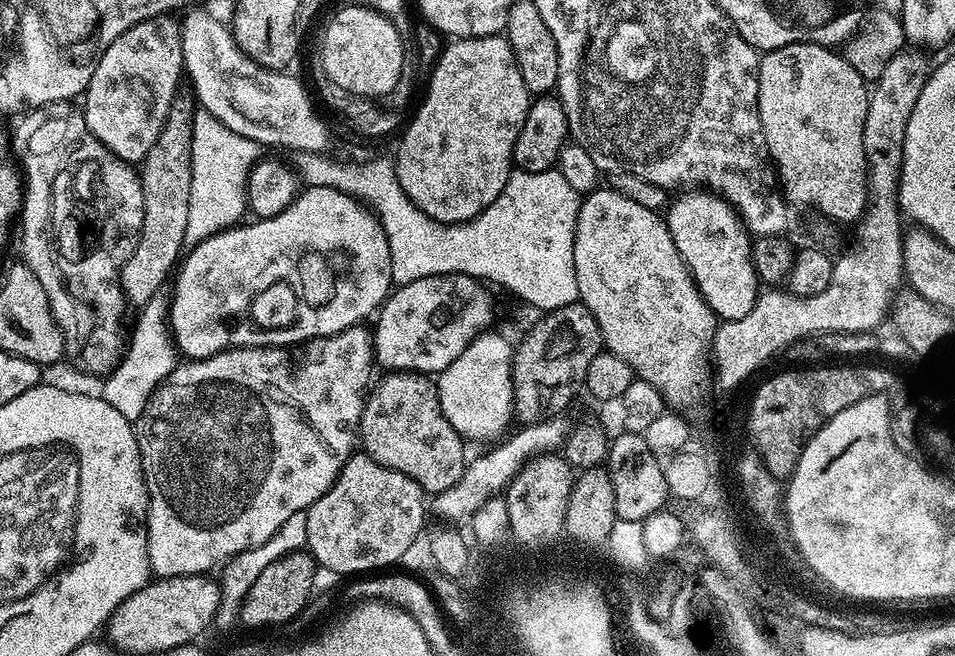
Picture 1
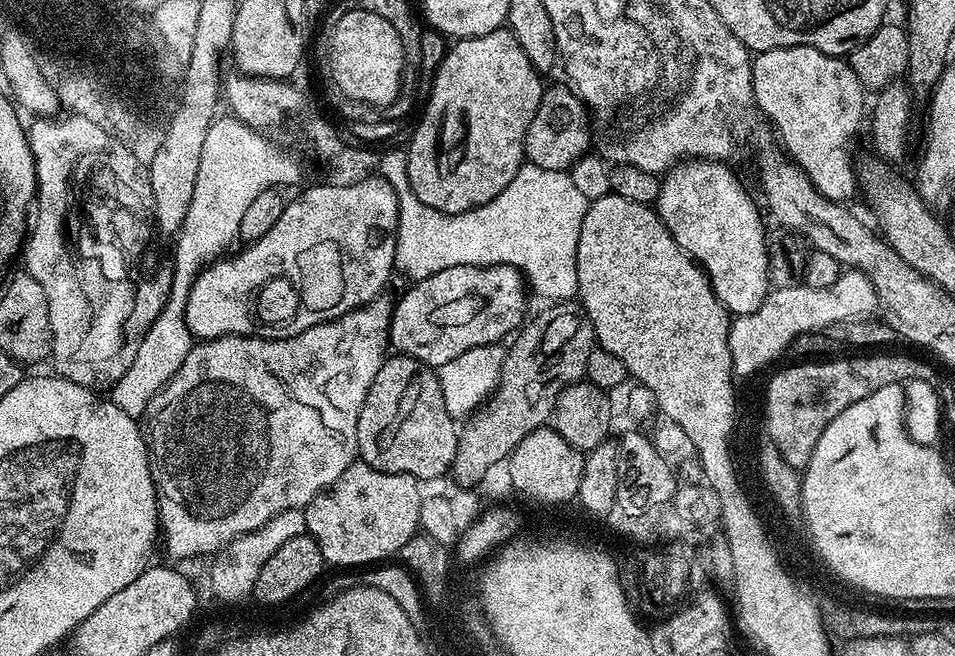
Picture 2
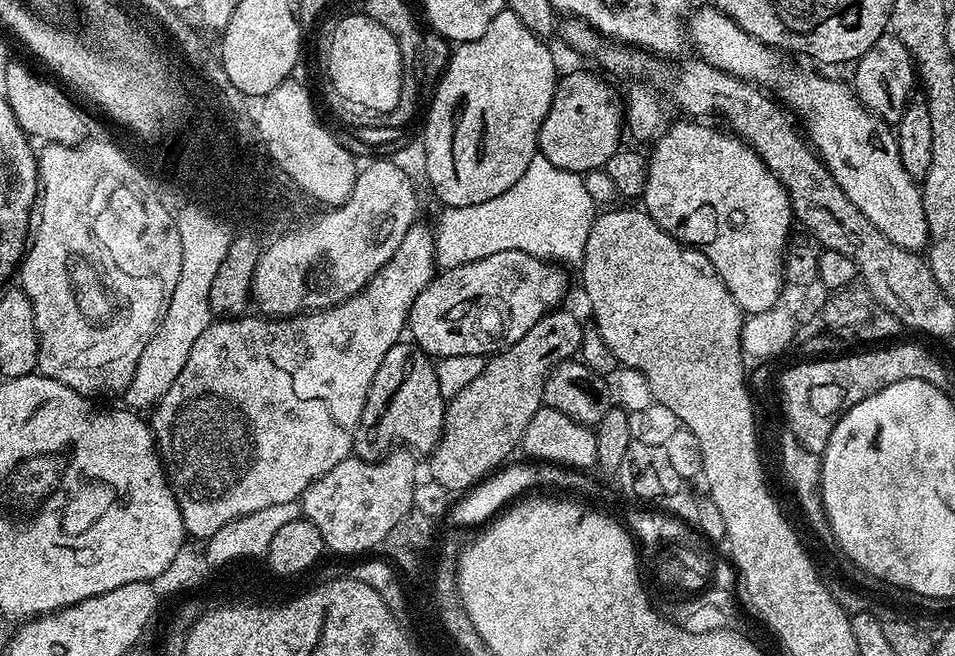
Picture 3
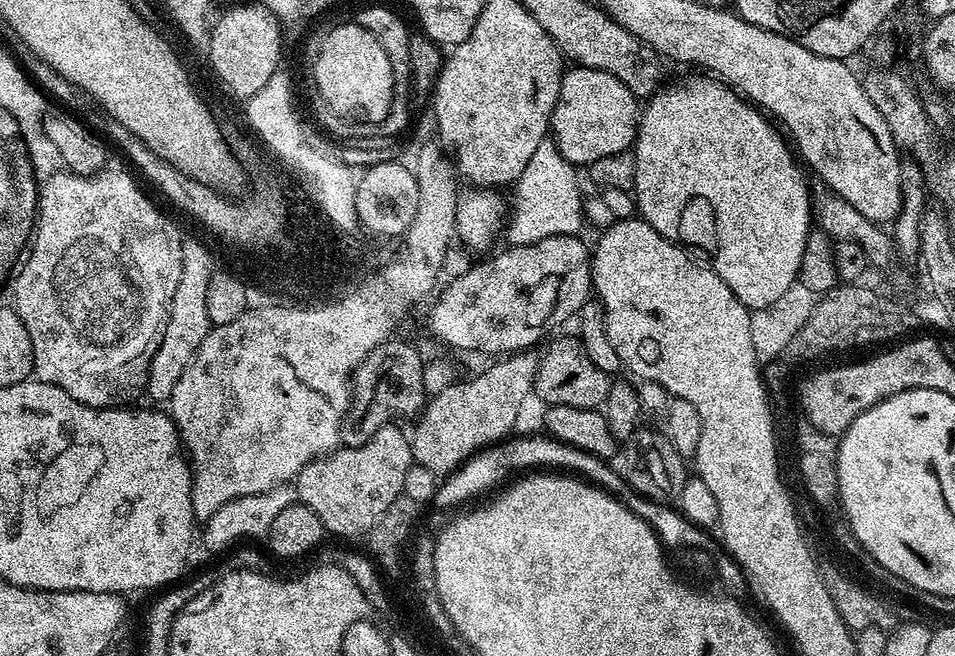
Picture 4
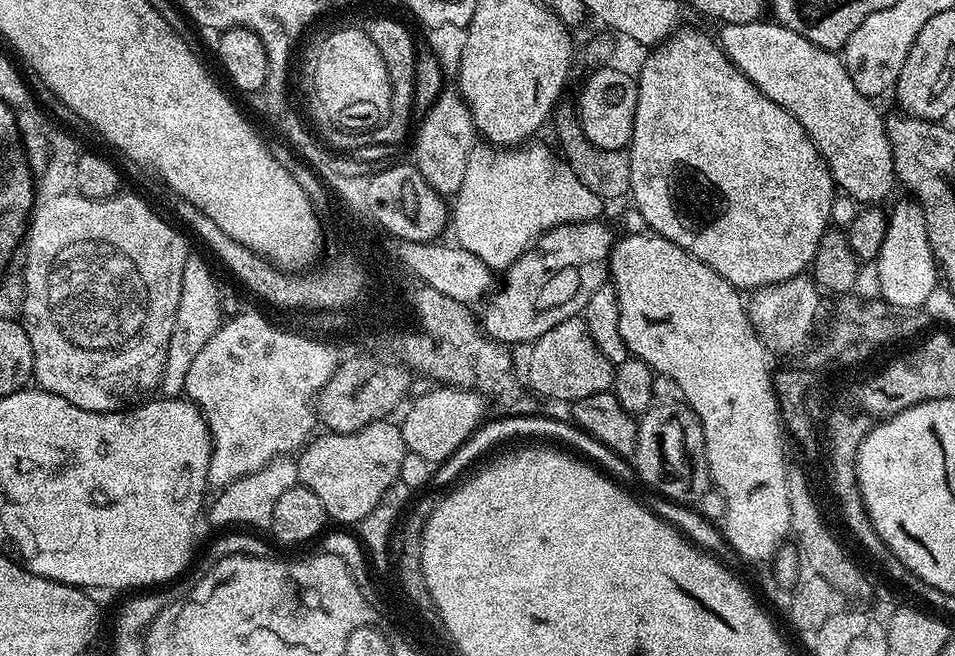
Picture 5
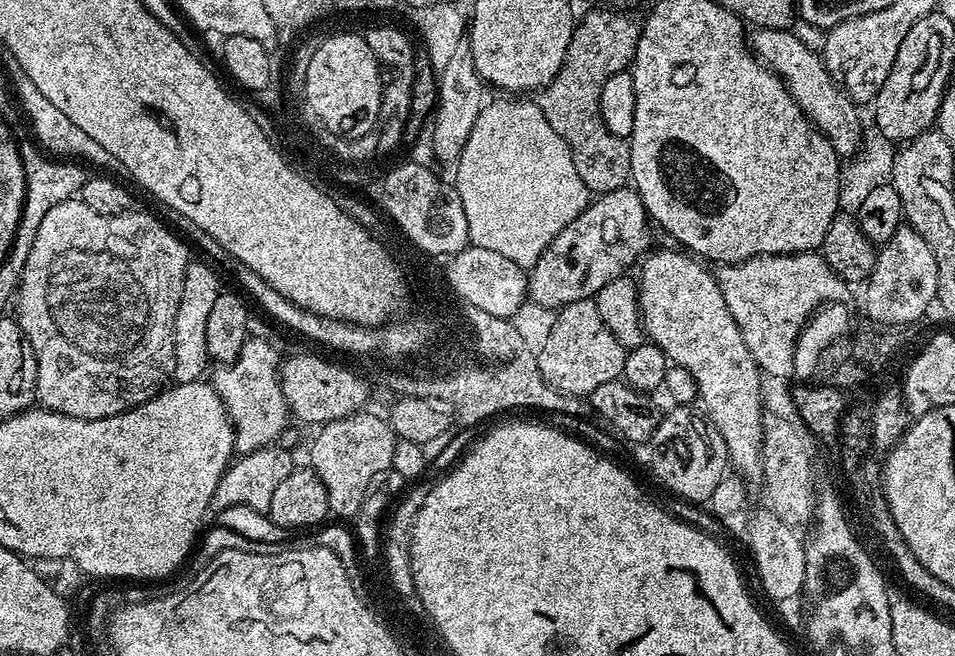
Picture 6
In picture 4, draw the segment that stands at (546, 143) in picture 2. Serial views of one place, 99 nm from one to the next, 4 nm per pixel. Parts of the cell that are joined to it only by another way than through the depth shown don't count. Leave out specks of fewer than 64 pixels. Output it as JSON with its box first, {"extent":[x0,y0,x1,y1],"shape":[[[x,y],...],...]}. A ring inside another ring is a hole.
{"extent":[550,66,641,166],"shape":[[[572,66],[560,80],[560,93],[552,111],[550,132],[562,158],[569,160],[573,166],[587,166],[598,162],[598,158],[627,152],[635,145],[641,111],[638,97],[614,74]]]}

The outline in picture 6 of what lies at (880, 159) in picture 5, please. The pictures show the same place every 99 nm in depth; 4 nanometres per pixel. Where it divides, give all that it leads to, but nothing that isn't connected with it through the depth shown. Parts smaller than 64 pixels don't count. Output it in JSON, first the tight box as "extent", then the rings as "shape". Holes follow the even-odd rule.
{"extent":[750,28,862,158],"shape":[[[757,28],[751,33],[750,47],[764,67],[775,72],[780,81],[788,87],[794,102],[808,115],[808,120],[834,146],[841,158],[852,158],[861,148],[862,127],[857,105],[832,79],[826,70],[821,53],[807,48],[792,30],[770,30]]]}

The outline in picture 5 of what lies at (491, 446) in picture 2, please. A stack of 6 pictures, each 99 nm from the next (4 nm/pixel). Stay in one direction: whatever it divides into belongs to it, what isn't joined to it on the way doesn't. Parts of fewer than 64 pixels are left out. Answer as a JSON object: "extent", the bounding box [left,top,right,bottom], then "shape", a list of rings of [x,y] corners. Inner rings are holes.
{"extent":[399,386,486,466],"shape":[[[433,386],[428,392],[419,393],[412,405],[403,409],[404,420],[399,421],[400,433],[407,451],[426,458],[433,466],[441,464],[474,430],[486,419],[484,413],[485,397],[477,391],[451,386]],[[409,407],[409,408],[408,408]],[[408,408],[408,409],[407,409]]]}

